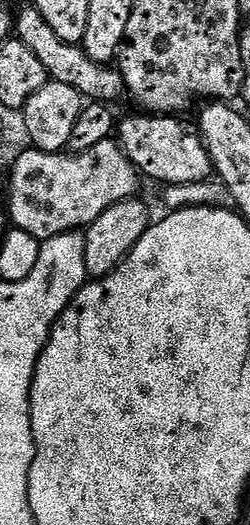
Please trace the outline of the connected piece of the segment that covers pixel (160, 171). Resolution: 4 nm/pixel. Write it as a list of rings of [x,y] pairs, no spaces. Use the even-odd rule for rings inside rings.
[[[136,114],[119,121],[118,143],[128,155],[141,177],[157,180],[160,186],[202,182],[213,175],[212,159],[206,150],[199,131],[192,128],[179,115],[158,116],[155,114]]]

